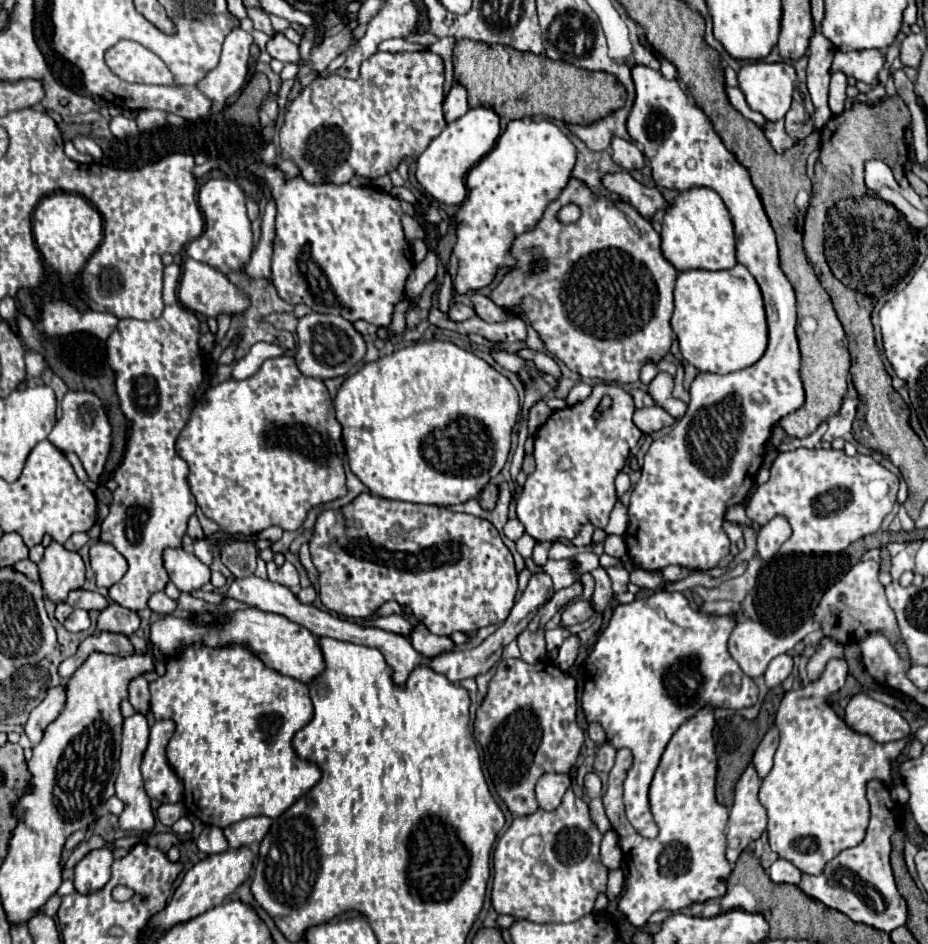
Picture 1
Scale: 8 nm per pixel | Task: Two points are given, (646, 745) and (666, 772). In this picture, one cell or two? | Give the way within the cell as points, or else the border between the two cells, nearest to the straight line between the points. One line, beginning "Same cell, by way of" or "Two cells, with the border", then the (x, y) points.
Two cells, with the border (658, 826), (649, 804), (649, 788), (670, 738), (690, 716), (693, 716)

